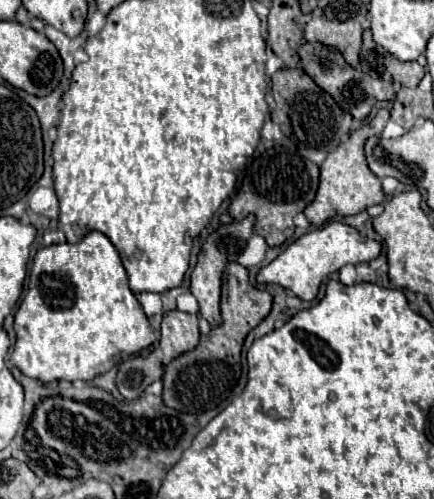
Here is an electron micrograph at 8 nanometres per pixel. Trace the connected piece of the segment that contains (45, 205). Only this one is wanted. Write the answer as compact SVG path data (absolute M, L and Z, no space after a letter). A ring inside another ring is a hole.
M45 168L39 180L42 182L42 186L38 186L38 183L36 183L36 190L34 190L34 194L30 196L30 210L36 212L36 214L44 214L44 216L48 216L50 220L56 220L56 218L58 218L58 198L56 198L56 192L54 192L52 168ZM46 172L48 172L48 176L44 178Z

